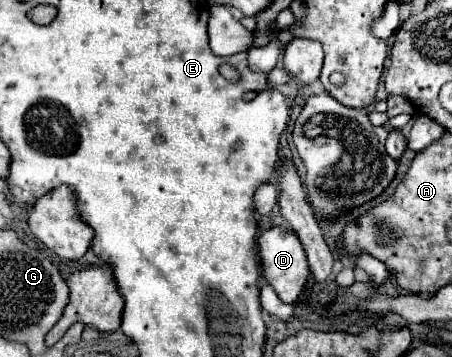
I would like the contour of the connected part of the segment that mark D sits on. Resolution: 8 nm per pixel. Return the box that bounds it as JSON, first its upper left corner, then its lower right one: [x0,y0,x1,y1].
[258,227,310,303]

